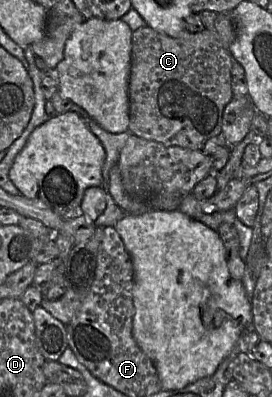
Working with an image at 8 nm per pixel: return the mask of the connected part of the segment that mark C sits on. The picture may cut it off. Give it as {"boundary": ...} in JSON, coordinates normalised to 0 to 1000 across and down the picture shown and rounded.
{"boundary":[[[548,65],[485,81],[482,179],[474,196],[471,330],[515,348],[743,378],[779,345],[816,335],[816,295],[831,264],[860,244],[849,222],[853,141],[794,78],[754,71],[732,83],[629,93]]]}

